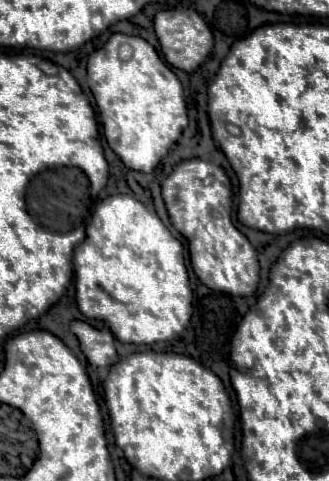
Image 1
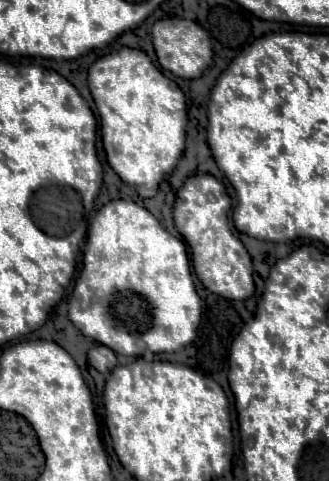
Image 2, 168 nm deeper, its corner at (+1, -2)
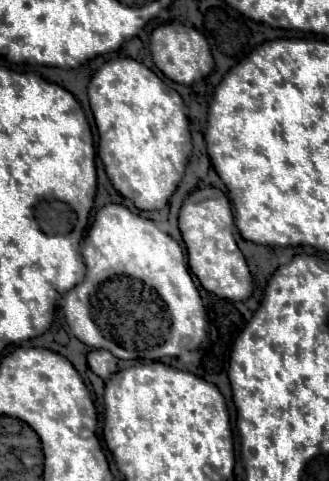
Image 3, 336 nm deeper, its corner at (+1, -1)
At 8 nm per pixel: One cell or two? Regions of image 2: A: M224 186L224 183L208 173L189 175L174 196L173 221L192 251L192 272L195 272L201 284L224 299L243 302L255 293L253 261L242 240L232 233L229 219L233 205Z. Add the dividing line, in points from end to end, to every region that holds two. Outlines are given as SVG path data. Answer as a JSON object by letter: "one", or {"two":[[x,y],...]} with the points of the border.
{"A":"one"}

